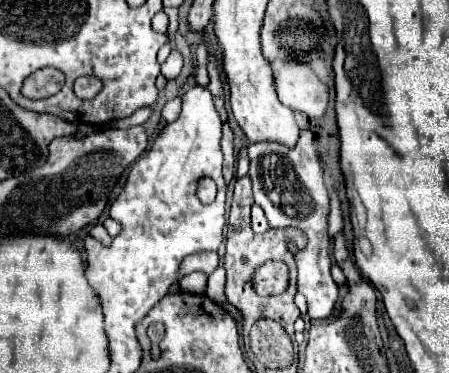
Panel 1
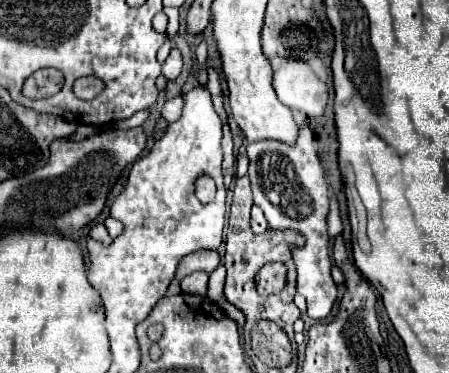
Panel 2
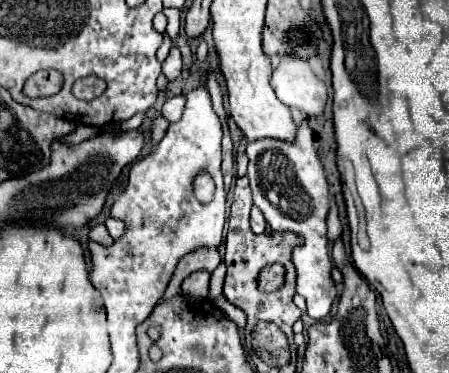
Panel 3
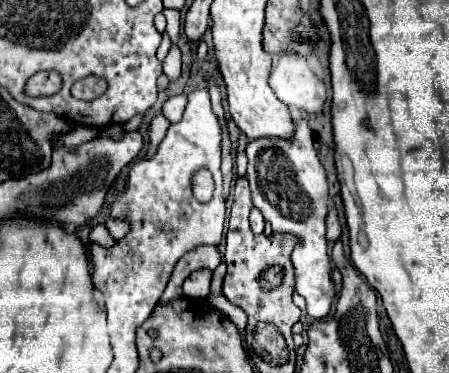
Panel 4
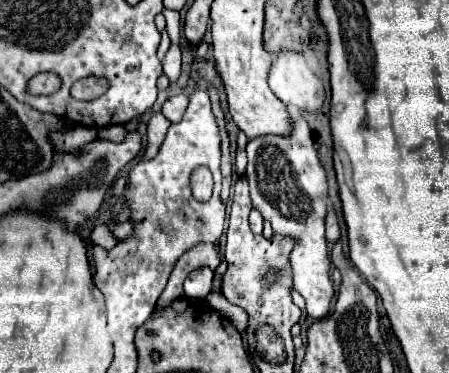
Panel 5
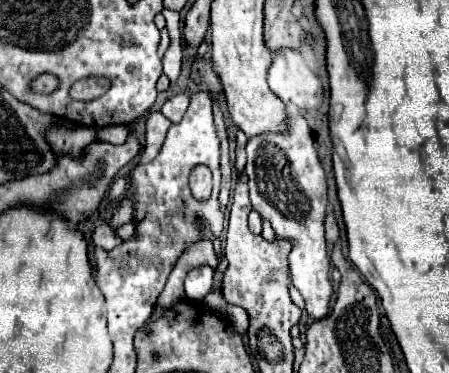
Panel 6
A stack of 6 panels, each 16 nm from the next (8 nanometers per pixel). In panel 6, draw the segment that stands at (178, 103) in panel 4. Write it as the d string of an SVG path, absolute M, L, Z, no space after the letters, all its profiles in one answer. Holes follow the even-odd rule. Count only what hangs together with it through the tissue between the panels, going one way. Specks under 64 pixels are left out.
M176 94L166 100L166 104L162 106L162 114L172 122L180 122L188 104L190 104L190 98L186 94Z

